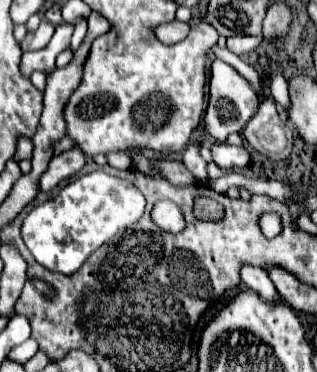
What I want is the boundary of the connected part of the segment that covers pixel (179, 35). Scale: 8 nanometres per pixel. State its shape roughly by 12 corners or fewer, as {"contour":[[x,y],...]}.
{"contour":[[187,22],[159,24],[153,34],[163,44],[177,44],[189,32]]}

